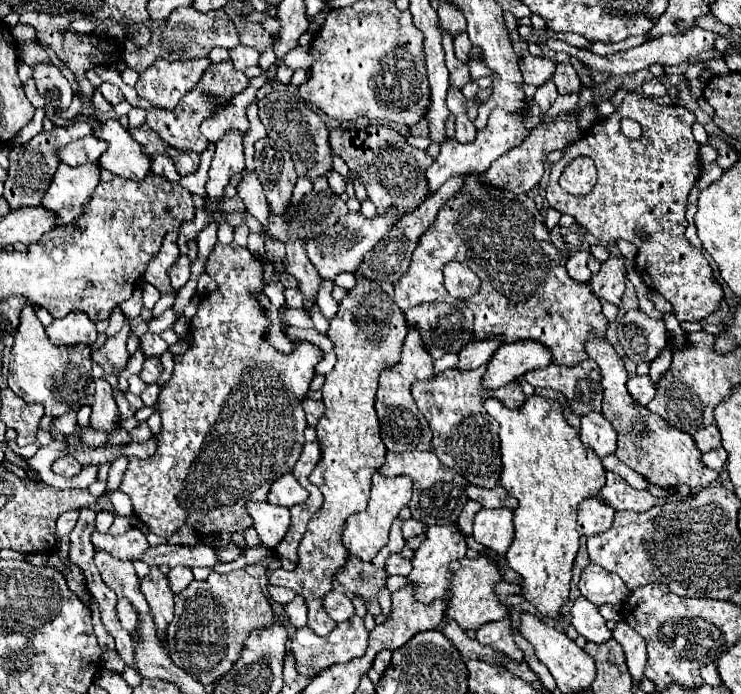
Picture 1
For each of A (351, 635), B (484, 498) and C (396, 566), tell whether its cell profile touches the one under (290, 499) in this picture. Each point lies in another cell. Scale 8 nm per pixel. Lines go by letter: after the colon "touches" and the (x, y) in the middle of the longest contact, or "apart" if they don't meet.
A: apart
B: apart
C: apart

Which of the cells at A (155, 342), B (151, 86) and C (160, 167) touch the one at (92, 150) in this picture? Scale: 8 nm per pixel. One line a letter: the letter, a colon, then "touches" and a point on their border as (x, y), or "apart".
A: apart
B: apart
C: apart

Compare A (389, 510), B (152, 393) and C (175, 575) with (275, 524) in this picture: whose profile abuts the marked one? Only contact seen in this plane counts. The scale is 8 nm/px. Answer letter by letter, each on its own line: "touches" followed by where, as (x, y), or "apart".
A: apart
B: apart
C: apart

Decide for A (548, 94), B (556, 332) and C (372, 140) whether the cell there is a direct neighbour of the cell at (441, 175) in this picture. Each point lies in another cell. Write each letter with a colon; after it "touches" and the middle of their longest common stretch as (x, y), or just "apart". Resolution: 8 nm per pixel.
A: touches (537, 105)
B: touches (472, 172)
C: touches (426, 179)

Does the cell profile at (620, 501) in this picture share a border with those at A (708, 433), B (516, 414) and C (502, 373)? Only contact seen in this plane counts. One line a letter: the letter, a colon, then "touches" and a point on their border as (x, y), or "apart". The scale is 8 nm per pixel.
A: apart
B: touches (603, 484)
C: apart

